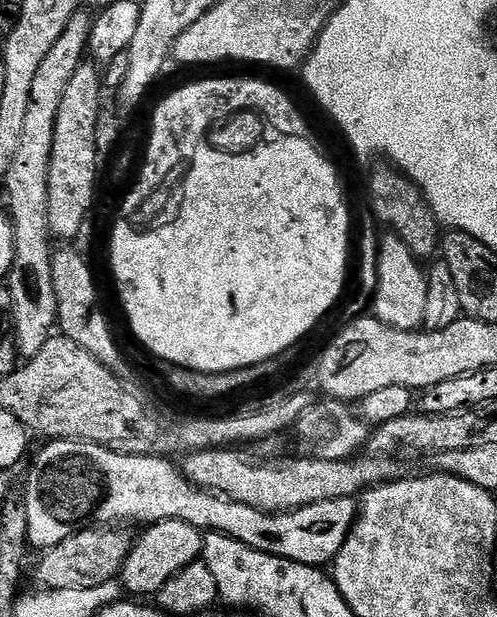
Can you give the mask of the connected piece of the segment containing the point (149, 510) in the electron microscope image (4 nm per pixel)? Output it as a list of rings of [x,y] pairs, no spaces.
[[[49,440],[46,443],[46,448],[42,450],[41,453],[38,454],[37,457],[33,460],[33,469],[29,472],[29,481],[25,484],[25,496],[23,495],[23,503],[25,505],[25,509],[27,510],[27,534],[29,535],[29,543],[32,545],[34,549],[37,550],[44,550],[47,548],[54,548],[55,546],[59,546],[59,542],[63,542],[67,538],[71,538],[75,533],[80,532],[83,528],[92,528],[94,526],[113,526],[116,525],[118,522],[125,522],[121,520],[138,520],[141,523],[141,526],[148,526],[150,524],[156,524],[158,520],[178,520],[179,522],[187,522],[191,526],[195,526],[196,528],[200,528],[205,532],[218,532],[219,534],[227,534],[231,538],[235,538],[239,542],[243,542],[247,546],[251,546],[255,550],[259,550],[263,554],[271,554],[272,556],[278,556],[279,558],[287,558],[291,562],[299,562],[300,564],[311,564],[314,566],[329,566],[332,565],[333,559],[337,557],[339,554],[339,550],[343,546],[343,542],[348,538],[349,531],[353,528],[353,523],[357,521],[357,514],[359,511],[359,504],[356,499],[353,498],[339,498],[338,500],[328,500],[327,502],[315,502],[314,504],[308,504],[307,506],[303,506],[302,508],[296,508],[295,510],[291,510],[290,512],[264,512],[263,510],[255,510],[255,506],[247,506],[243,502],[235,502],[234,500],[229,500],[225,496],[219,496],[215,492],[209,492],[206,488],[196,488],[196,486],[190,482],[185,476],[185,473],[181,471],[180,467],[172,459],[169,458],[162,458],[160,456],[128,456],[127,454],[115,454],[111,450],[107,450],[103,446],[95,446],[94,444],[85,444],[82,440]]]

